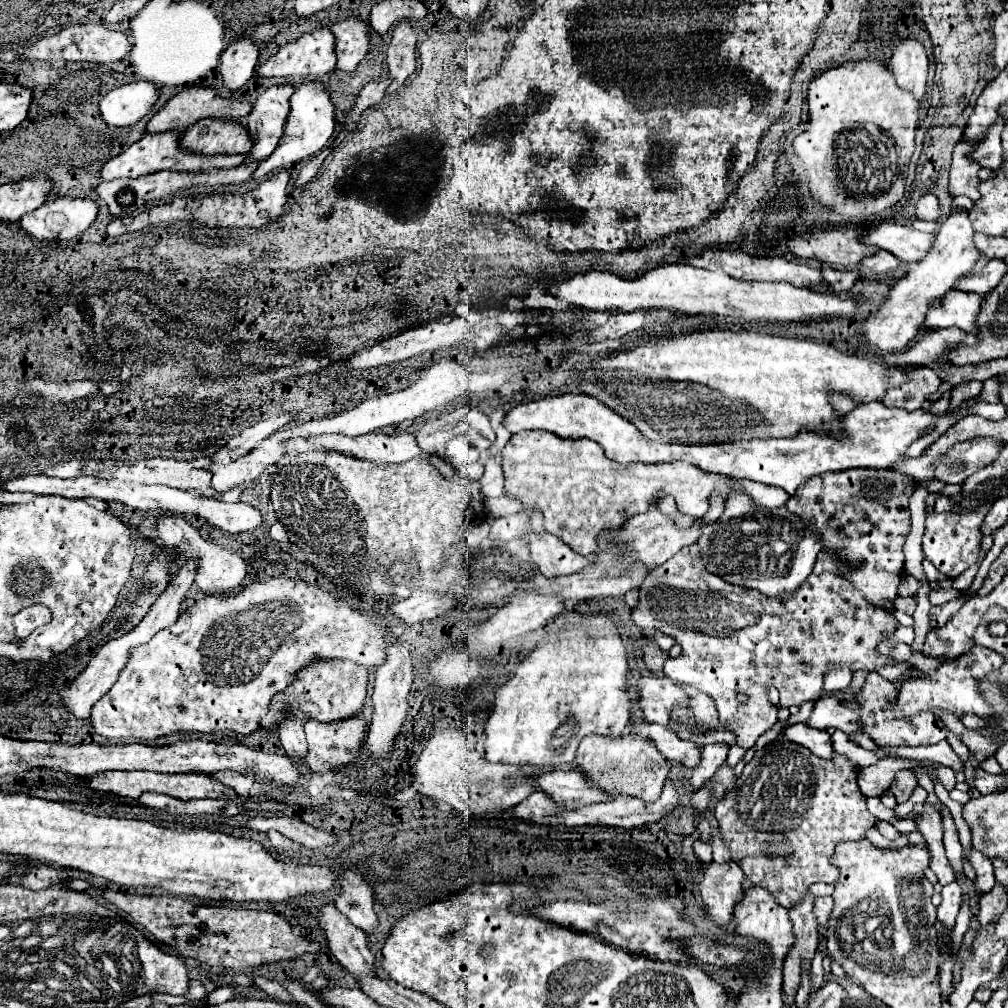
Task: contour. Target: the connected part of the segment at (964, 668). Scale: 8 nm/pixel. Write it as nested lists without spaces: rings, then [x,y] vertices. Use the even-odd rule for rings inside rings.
[[[984,646],[972,647],[964,656],[952,660],[952,662],[942,662],[930,676],[924,678],[912,678],[906,680],[900,688],[898,700],[894,704],[894,716],[898,718],[908,718],[914,716],[918,712],[924,710],[934,710],[934,708],[942,708],[942,710],[950,710],[954,712],[958,718],[962,718],[964,714],[972,712],[982,720],[990,720],[994,718],[994,708],[992,704],[984,698],[982,690],[980,690],[980,682],[984,680],[984,676],[992,670],[1000,670],[1004,666],[1004,656],[984,648]]]

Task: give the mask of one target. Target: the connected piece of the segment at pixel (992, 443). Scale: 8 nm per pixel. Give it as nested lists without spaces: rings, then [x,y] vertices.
[[[982,436],[960,442],[946,454],[944,460],[936,462],[936,478],[946,484],[964,484],[966,478],[970,478],[976,470],[992,464],[998,458],[1002,446],[1004,440]]]

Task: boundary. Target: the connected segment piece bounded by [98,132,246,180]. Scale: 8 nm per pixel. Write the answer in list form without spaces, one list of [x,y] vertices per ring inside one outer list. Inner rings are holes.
[[[164,132],[164,134],[144,134],[136,144],[132,144],[130,148],[126,148],[122,154],[114,156],[112,160],[108,160],[102,170],[98,172],[98,178],[100,180],[116,180],[116,178],[140,178],[140,176],[146,176],[146,174],[152,174],[152,172],[158,172],[158,170],[172,170],[172,172],[204,172],[204,170],[230,170],[230,168],[236,168],[242,164],[242,156],[246,154],[238,154],[238,156],[198,156],[198,154],[188,154],[188,152],[182,152],[178,148],[178,138],[180,134],[176,132]]]

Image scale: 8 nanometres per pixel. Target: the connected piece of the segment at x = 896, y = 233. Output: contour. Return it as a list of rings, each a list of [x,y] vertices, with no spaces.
[[[882,222],[866,238],[882,250],[892,252],[904,262],[924,260],[936,246],[936,236],[926,232],[916,232],[914,228],[900,226],[896,222]]]

